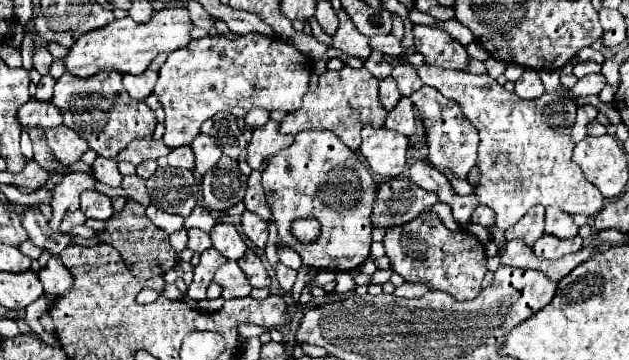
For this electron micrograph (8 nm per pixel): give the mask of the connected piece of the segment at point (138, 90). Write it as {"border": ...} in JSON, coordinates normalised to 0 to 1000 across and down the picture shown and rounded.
{"border":[[[235,183],[229,206],[223,211],[197,211],[197,244],[213,278],[229,278],[242,261],[251,222],[251,189]]]}

